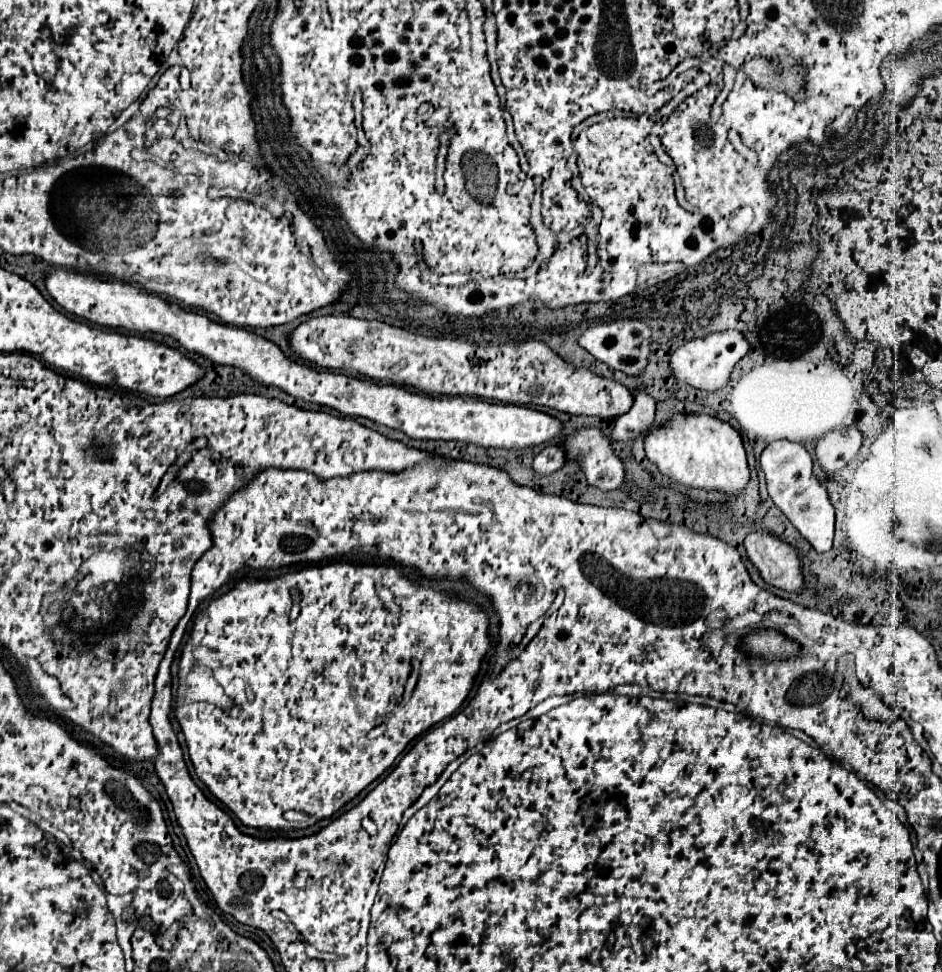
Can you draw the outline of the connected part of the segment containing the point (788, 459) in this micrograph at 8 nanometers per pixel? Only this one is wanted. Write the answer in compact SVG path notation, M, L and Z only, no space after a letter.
M788 439L772 441L760 455L760 467L766 475L768 493L774 505L790 519L790 523L816 551L828 551L834 539L834 505L826 489L812 475L812 457L806 447Z

